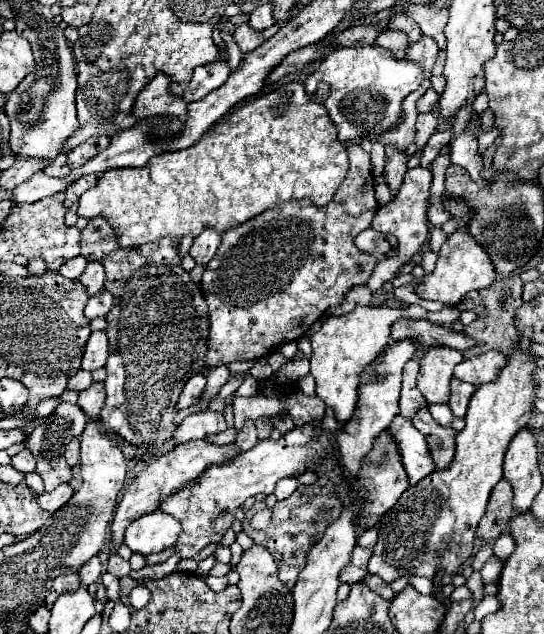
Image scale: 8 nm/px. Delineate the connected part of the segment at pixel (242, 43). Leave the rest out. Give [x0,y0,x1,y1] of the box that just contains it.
[234,22,278,54]

